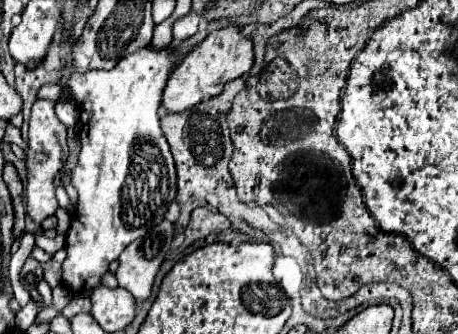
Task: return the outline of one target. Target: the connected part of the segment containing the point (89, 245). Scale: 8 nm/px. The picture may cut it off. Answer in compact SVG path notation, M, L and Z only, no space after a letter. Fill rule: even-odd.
M147 44L145 48L121 58L111 70L89 70L83 74L71 72L65 82L71 98L81 110L77 122L81 152L79 164L71 174L71 184L79 192L79 208L67 232L67 258L63 262L63 284L71 294L91 292L93 286L101 286L101 278L109 270L109 264L119 258L129 242L149 232L153 222L157 226L157 222L165 218L169 202L175 198L175 164L157 116L161 90L173 66L173 46L153 48L151 44Z

